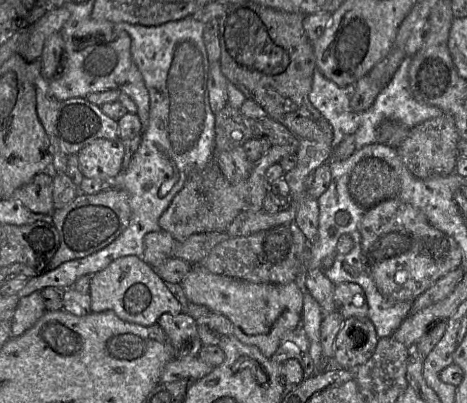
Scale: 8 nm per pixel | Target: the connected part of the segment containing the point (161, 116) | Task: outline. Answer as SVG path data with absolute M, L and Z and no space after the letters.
M192 16L169 21L159 26L142 26L118 23L114 31L127 32L131 37L131 57L139 69L150 97L147 128L142 131L140 146L125 170L110 182L110 187L126 190L130 195L131 217L127 228L105 248L83 258L67 261L60 266L28 278L25 285L16 294L18 298L28 296L46 287L61 289L74 288L78 278L93 276L105 269L114 260L144 254L144 237L150 232L161 230L159 218L170 205L173 197L182 189L187 178L196 172L202 172L213 161L215 147L215 114L211 110L208 98L209 61L204 44L205 24Z

